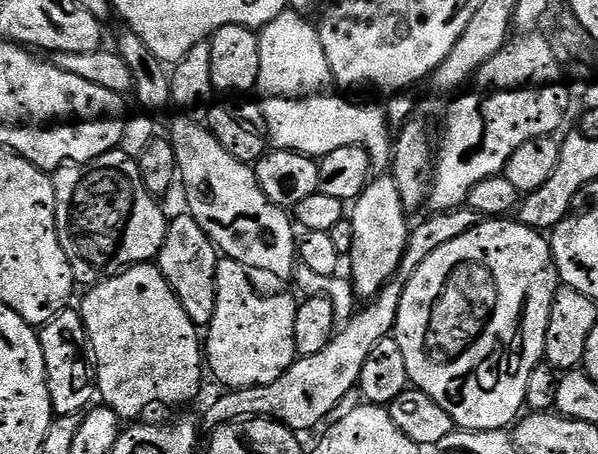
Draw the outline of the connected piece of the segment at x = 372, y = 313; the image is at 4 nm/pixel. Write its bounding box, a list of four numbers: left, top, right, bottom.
[202,207,481,433]

